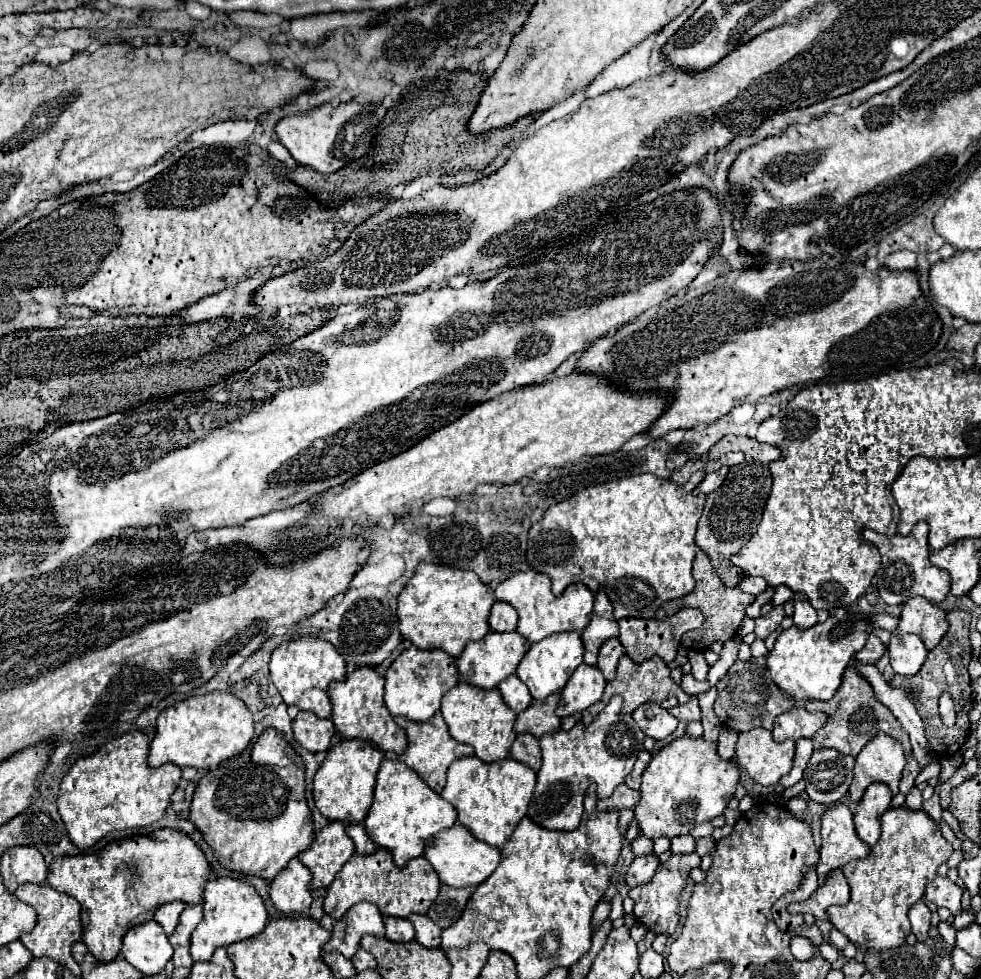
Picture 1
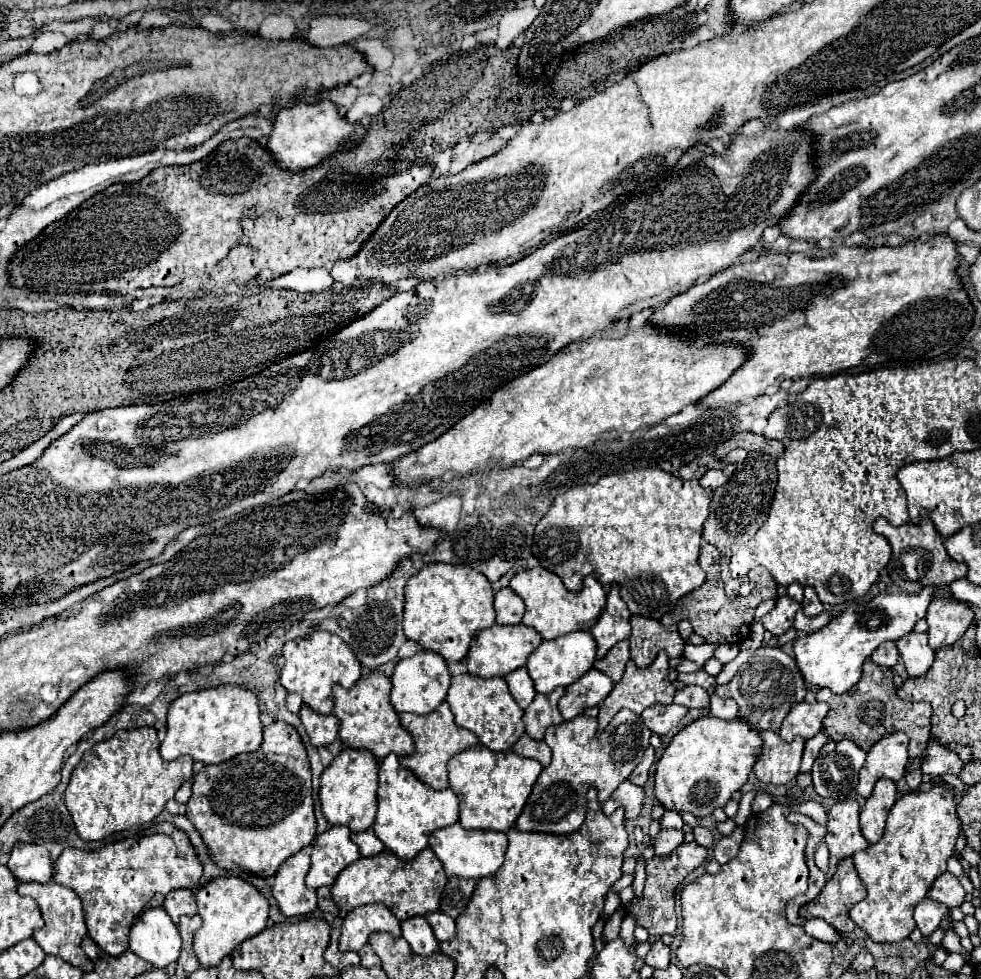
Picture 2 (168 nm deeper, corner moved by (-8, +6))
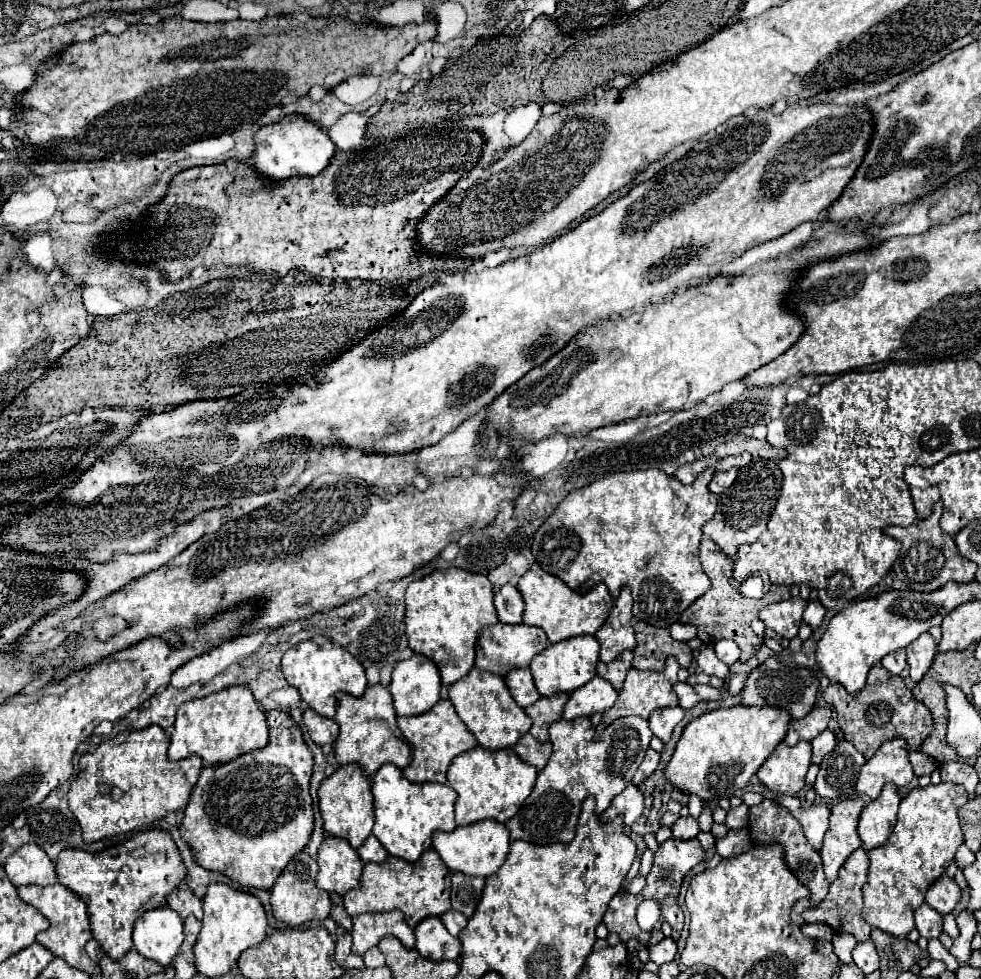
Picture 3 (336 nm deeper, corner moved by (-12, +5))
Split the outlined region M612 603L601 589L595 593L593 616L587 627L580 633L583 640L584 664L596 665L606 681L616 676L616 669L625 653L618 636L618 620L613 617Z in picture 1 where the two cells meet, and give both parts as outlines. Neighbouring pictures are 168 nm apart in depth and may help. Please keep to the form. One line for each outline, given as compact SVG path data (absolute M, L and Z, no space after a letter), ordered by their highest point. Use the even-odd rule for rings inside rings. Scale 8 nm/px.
M599 589L595 593L593 616L587 627L580 633L585 648L584 664L597 665L601 645L609 638L618 638L620 628L613 614L612 603L606 591Z
M609 638L601 645L598 652L596 667L603 672L606 681L611 681L616 676L616 669L622 654L625 653L623 645L618 638Z

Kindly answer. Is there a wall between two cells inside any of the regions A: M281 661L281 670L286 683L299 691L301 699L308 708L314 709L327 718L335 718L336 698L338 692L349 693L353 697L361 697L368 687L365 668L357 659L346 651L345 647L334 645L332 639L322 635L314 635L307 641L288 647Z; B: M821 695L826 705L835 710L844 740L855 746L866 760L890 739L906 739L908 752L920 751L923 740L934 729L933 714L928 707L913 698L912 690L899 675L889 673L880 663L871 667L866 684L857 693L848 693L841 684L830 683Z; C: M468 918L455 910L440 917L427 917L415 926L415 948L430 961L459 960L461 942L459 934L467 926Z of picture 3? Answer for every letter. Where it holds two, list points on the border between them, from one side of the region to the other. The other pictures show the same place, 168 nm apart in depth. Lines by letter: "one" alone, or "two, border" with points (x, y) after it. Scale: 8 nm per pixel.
A: one
B: one
C: two, border (440, 917), (444, 928), (450, 934), (457, 937)

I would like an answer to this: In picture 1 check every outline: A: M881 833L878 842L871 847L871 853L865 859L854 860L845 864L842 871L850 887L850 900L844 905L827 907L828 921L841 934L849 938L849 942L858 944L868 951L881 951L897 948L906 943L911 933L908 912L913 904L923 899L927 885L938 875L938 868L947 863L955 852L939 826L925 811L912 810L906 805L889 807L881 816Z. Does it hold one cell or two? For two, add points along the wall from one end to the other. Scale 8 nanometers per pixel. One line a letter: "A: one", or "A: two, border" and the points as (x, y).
A: one

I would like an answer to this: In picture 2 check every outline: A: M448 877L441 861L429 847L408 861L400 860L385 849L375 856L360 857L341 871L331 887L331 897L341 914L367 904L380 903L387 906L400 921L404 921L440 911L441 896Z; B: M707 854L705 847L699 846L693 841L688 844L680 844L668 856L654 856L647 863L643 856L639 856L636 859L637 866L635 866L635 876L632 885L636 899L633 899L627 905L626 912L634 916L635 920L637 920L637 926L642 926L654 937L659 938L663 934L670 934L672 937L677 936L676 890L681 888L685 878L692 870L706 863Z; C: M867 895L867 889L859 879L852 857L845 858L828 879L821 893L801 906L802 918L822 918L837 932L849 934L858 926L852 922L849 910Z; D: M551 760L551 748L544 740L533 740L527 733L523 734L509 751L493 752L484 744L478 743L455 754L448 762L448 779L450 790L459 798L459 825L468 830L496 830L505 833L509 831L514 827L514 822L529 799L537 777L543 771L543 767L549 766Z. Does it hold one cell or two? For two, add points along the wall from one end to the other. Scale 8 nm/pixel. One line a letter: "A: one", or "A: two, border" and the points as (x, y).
A: one
B: two, border (646, 863), (645, 879), (641, 894), (636, 897)
C: one
D: two, border (511, 749), (524, 757), (532, 757), (542, 767)

